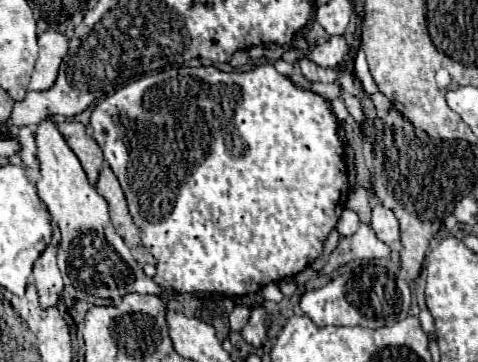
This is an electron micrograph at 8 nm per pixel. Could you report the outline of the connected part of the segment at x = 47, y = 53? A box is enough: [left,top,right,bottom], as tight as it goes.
[29,31,69,91]

